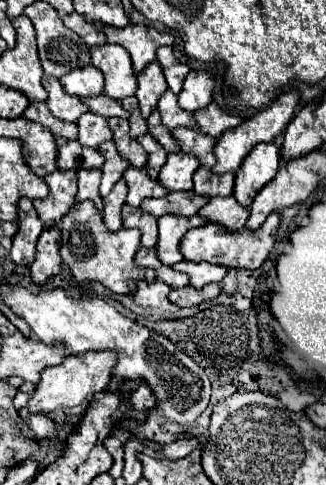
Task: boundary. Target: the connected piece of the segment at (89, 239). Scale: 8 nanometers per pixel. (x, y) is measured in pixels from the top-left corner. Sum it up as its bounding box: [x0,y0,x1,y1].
[61,202,145,294]

